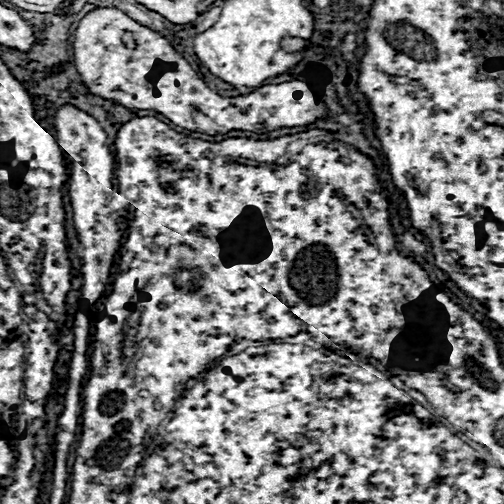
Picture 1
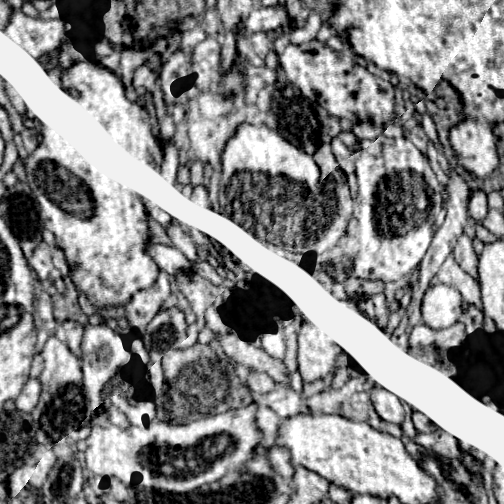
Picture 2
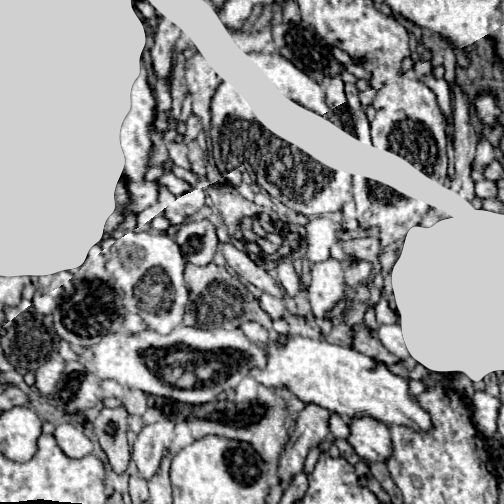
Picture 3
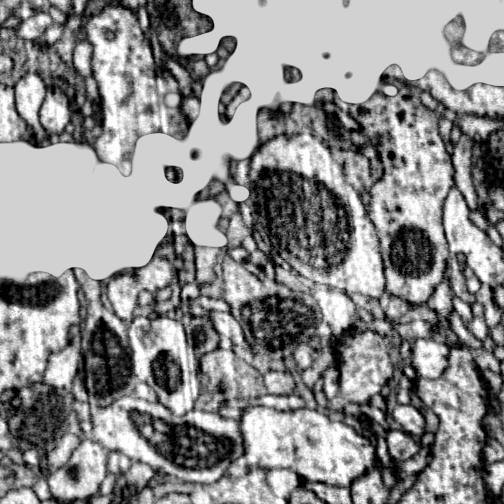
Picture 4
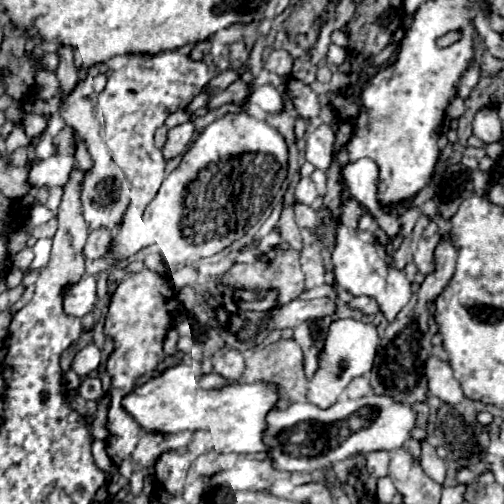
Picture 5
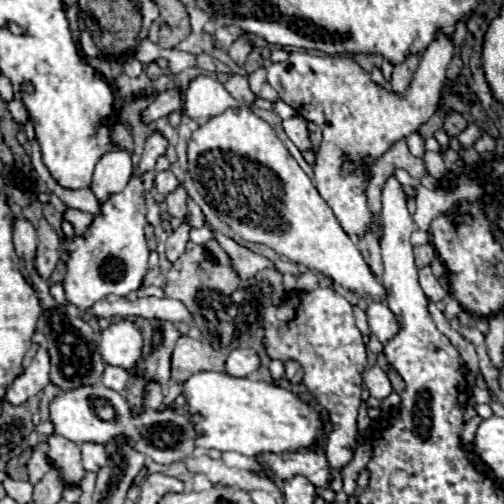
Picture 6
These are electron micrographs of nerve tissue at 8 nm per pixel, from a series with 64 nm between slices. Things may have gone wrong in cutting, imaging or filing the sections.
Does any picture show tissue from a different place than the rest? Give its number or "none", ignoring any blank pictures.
1

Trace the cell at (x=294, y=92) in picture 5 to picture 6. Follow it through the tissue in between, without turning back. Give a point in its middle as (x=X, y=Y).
(x=169, y=101)

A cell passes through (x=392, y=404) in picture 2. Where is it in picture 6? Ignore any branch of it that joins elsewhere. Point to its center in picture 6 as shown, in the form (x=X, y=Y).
(x=380, y=386)

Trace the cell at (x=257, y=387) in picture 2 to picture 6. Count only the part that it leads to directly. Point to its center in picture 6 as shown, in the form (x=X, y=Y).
(x=243, y=362)

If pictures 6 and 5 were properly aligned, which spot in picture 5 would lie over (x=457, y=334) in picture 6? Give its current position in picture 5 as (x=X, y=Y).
(x=10, y=311)

